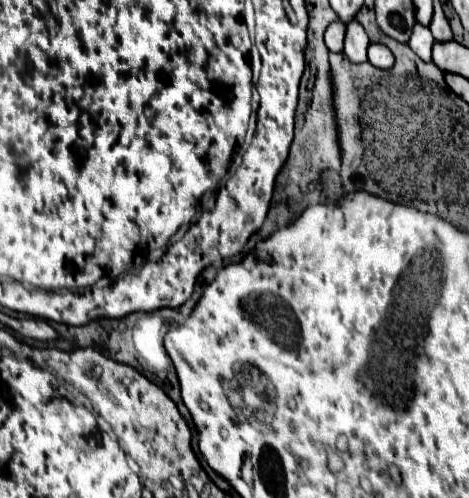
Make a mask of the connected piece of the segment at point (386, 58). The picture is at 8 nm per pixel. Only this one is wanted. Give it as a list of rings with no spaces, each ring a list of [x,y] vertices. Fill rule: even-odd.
[[[370,44],[370,48],[368,48],[368,62],[372,66],[376,66],[376,68],[388,70],[394,64],[394,56],[384,44]]]

